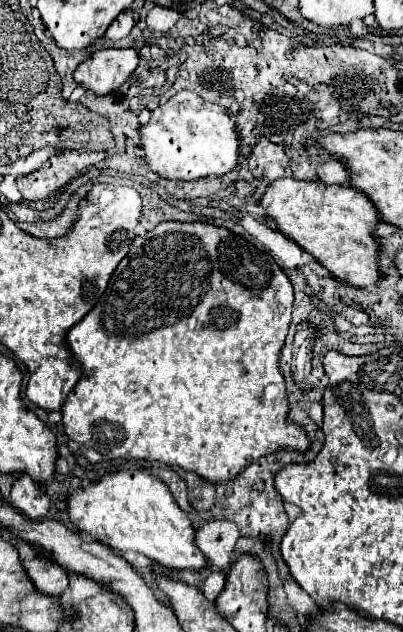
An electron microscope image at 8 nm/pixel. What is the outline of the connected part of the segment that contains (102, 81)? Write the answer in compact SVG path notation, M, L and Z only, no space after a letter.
M101 48L81 62L75 70L75 82L95 94L109 94L123 86L139 64L133 48Z

